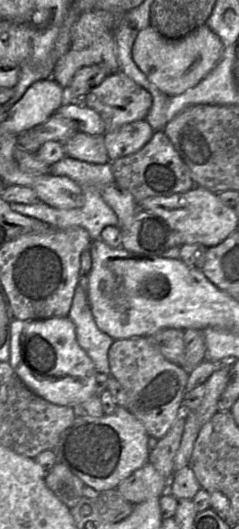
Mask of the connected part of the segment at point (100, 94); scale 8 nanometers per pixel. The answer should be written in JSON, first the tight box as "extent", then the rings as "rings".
{"extent":[82,70,152,132],"rings":[[[118,70],[92,88],[82,103],[102,117],[106,132],[109,132],[124,124],[145,119],[152,106],[152,96]]]}

